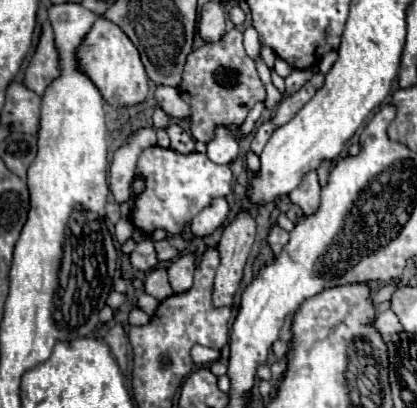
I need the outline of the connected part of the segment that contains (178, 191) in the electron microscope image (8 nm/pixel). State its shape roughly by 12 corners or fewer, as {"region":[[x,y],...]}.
{"region":[[160,146],[140,154],[132,224],[182,228],[232,190],[230,166]]}

